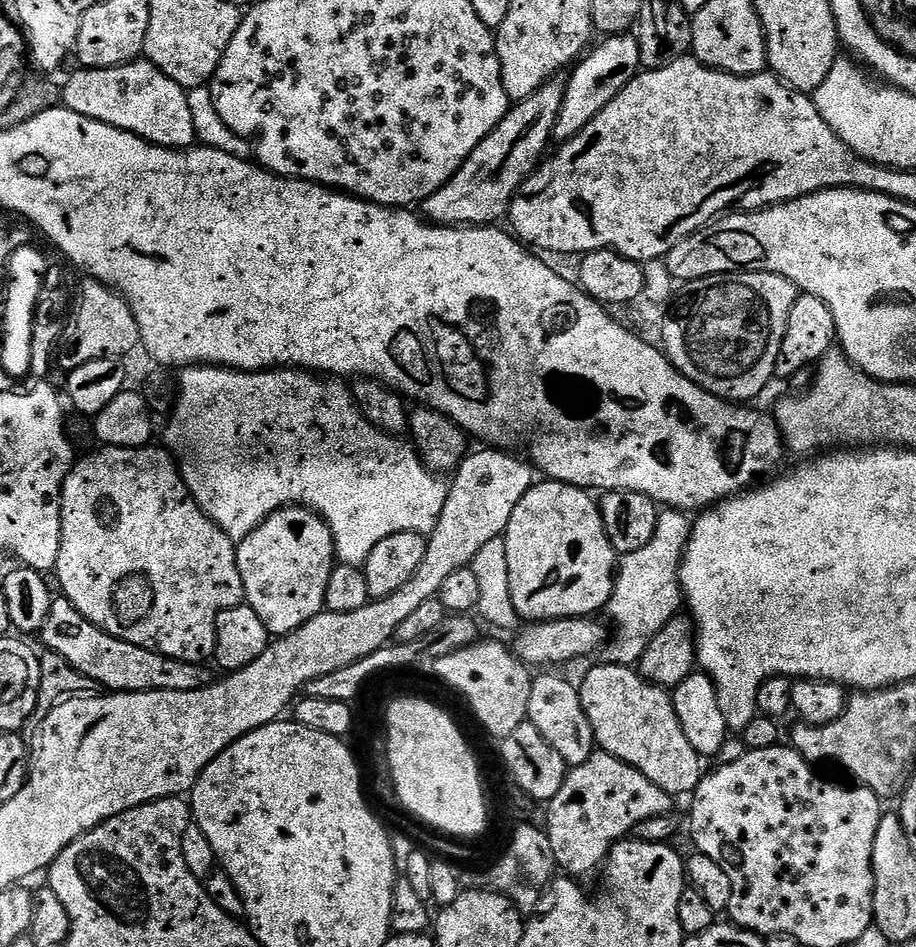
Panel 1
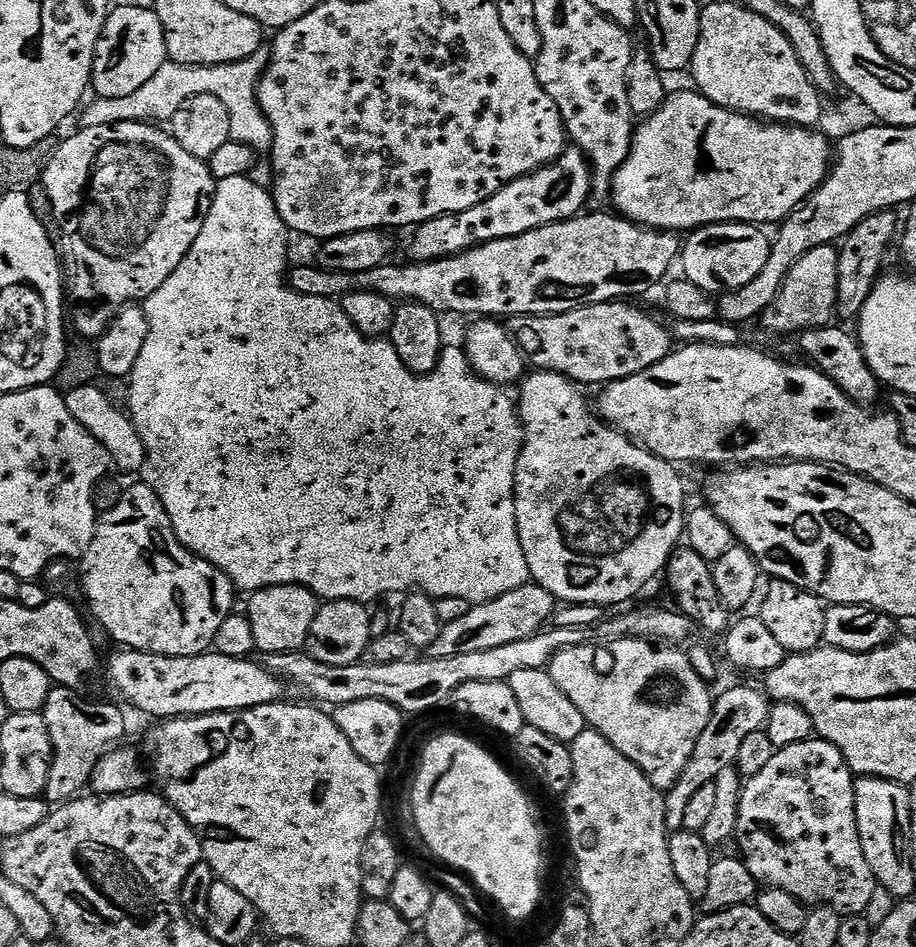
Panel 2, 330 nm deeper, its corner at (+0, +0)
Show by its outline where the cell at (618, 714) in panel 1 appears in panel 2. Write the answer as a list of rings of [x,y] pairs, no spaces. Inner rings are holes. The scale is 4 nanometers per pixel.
[[[635,636],[608,638],[600,643],[604,644],[589,642],[578,644],[573,648],[563,648],[548,665],[546,671],[554,678],[554,682],[558,682],[558,690],[562,690],[562,694],[566,694],[566,698],[570,698],[570,702],[574,702],[574,706],[578,706],[578,710],[582,710],[585,725],[601,732],[619,752],[626,754],[626,758],[630,758],[630,762],[634,762],[644,771],[646,778],[650,778],[654,787],[666,794],[672,789],[674,782],[678,782],[678,778],[682,778],[682,770],[686,770],[686,762],[690,762],[690,754],[694,754],[694,746],[698,746],[698,738],[702,738],[702,730],[706,730],[706,722],[710,722],[714,692],[708,689],[711,688],[709,681],[702,679],[698,670],[694,670],[687,651],[675,643],[653,643],[652,640],[638,640]]]

